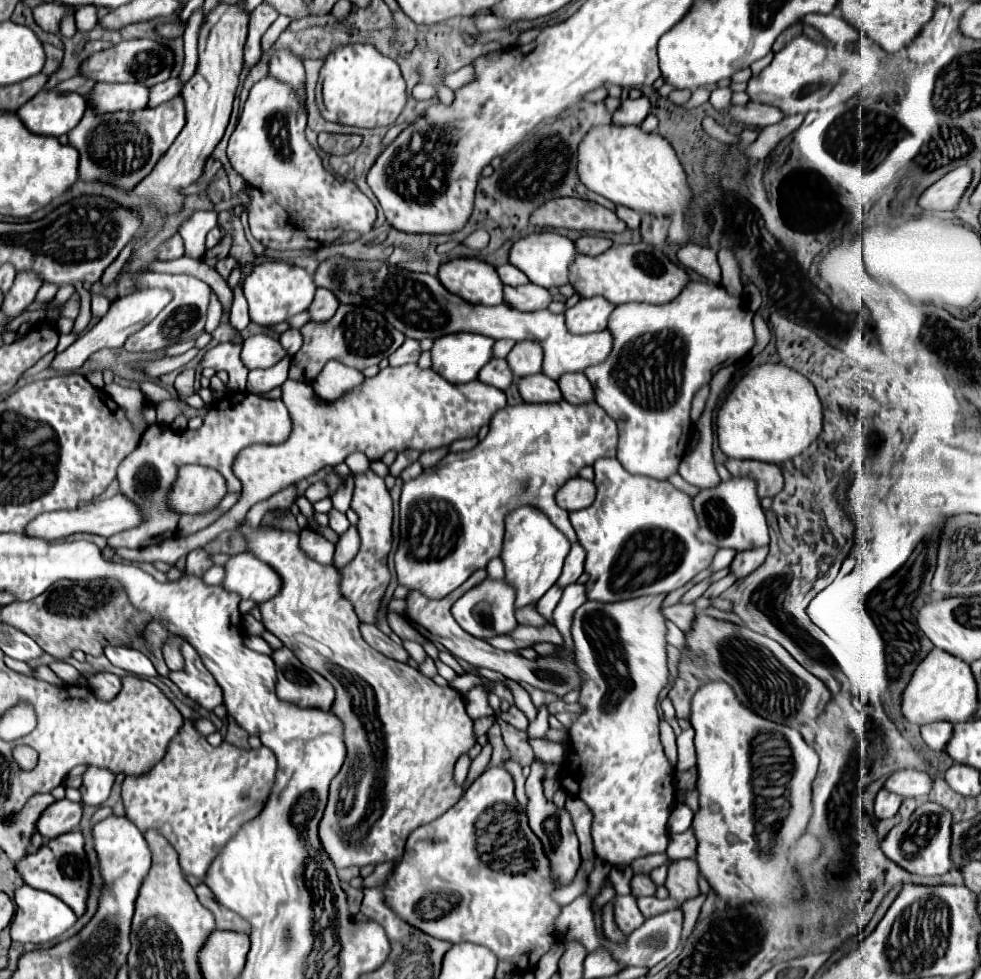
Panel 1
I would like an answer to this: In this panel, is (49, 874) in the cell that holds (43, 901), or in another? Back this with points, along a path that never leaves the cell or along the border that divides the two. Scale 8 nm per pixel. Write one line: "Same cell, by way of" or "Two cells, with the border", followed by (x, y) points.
Two cells, with the border (24, 883), (37, 888), (37, 890), (50, 892), (53, 896), (57, 896), (67, 906), (70, 906), (71, 910), (78, 917)

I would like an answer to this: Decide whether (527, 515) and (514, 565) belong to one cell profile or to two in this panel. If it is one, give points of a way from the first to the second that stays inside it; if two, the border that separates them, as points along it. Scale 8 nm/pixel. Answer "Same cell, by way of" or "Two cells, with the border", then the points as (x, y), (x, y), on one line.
Same cell, by way of (528, 539)

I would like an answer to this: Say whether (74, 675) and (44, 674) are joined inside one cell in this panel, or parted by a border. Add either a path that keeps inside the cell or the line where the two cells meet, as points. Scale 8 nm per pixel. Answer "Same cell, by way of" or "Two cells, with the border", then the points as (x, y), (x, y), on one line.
Two cells, with the border (47, 663), (48, 666), (52, 669), (52, 671), (65, 683), (65, 685)

